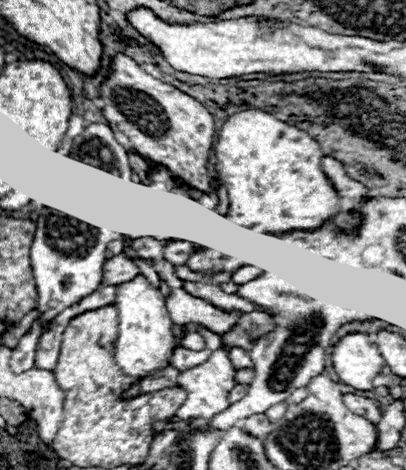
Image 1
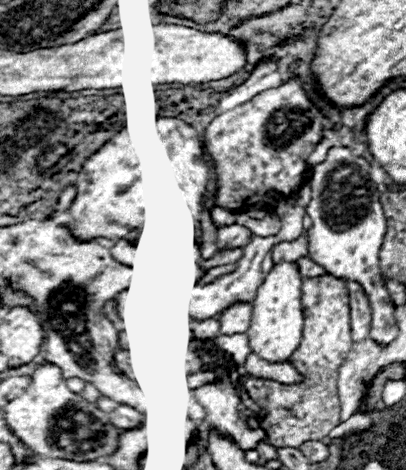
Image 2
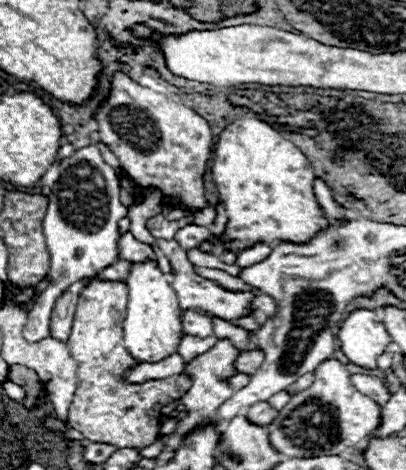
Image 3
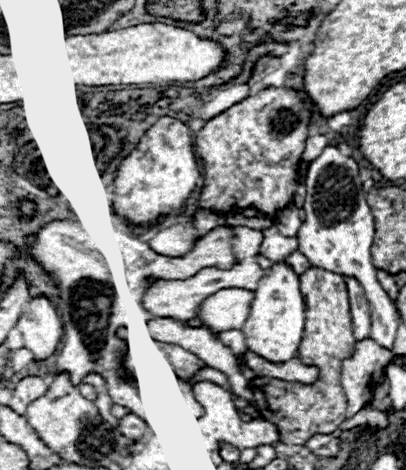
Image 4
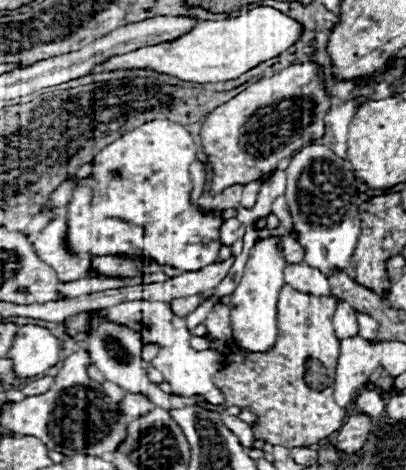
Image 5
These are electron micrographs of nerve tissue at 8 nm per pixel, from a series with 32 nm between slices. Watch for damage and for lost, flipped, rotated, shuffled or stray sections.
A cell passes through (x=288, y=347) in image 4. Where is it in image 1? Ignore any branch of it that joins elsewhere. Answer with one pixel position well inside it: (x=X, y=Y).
(x=144, y=345)

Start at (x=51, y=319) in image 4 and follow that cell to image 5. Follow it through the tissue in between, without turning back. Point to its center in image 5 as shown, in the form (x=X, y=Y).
(x=36, y=350)

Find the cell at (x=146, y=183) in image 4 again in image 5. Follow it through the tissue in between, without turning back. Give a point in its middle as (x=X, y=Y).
(x=136, y=204)

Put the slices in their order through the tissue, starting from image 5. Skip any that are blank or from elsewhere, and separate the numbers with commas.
5, 1, 3, 2, 4

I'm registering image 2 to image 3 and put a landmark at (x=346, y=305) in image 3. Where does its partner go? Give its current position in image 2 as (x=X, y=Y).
(x=34, y=307)

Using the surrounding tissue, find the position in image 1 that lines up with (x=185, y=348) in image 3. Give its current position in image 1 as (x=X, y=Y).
(x=179, y=362)

